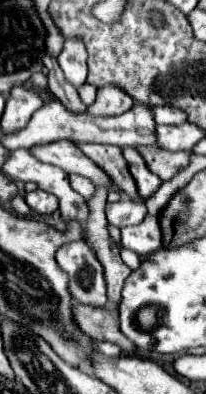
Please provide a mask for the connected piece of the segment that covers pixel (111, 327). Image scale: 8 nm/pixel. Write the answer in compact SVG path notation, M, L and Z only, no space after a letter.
M75 304L73 316L79 328L89 334L95 340L101 342L113 342L117 344L123 352L137 352L137 346L123 336L119 330L119 316L117 308L97 308L97 306L87 306L87 304Z

